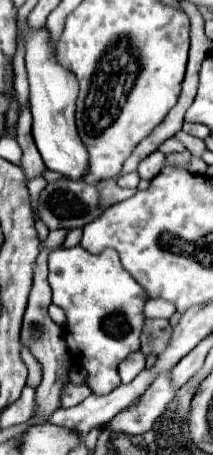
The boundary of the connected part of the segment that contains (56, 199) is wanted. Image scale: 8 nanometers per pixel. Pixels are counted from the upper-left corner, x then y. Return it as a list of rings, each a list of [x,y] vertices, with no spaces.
[[[57,179],[47,183],[41,191],[37,213],[49,229],[73,229],[91,223],[103,209],[99,207],[99,191],[95,185]]]

